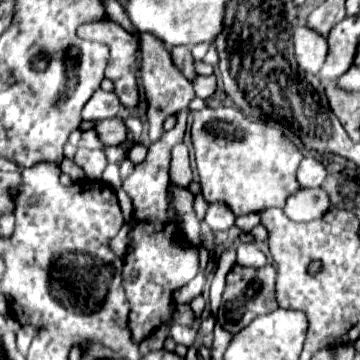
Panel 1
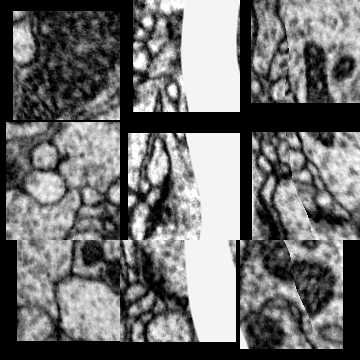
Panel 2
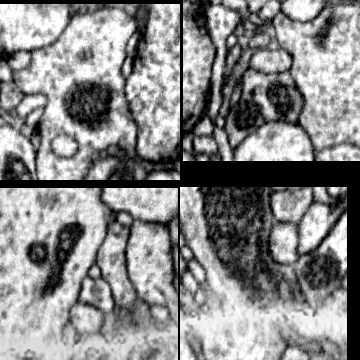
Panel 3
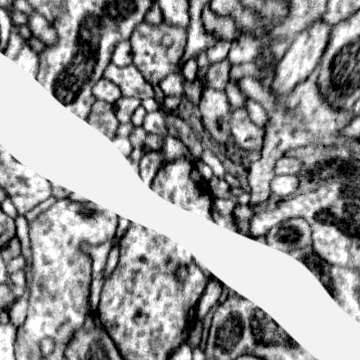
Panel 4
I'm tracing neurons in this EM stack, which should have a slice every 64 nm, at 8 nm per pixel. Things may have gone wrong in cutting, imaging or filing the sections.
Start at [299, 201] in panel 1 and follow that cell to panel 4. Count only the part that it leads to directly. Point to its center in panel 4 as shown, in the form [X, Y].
[285, 186]

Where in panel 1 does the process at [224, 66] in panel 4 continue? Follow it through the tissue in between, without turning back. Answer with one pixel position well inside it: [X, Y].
[182, 58]

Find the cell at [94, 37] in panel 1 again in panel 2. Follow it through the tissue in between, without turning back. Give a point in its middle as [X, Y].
[270, 31]

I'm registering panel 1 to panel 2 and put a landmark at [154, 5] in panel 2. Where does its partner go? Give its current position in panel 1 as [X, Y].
[194, 33]

